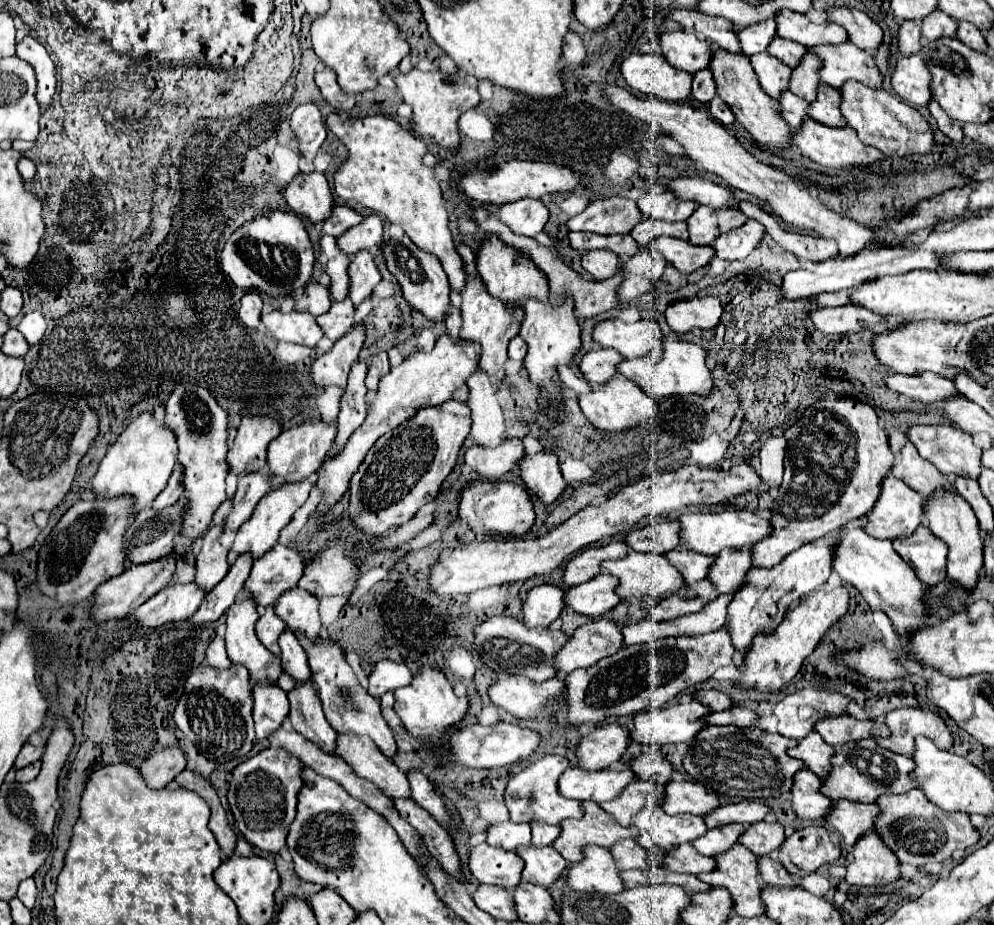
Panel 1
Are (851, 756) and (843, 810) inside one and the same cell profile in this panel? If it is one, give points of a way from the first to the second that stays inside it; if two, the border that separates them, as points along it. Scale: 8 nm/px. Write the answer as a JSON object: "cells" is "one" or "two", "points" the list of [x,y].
{"cells":"two","points":[[831,800],[845,799],[848,801],[855,801],[858,803],[876,802]]}

